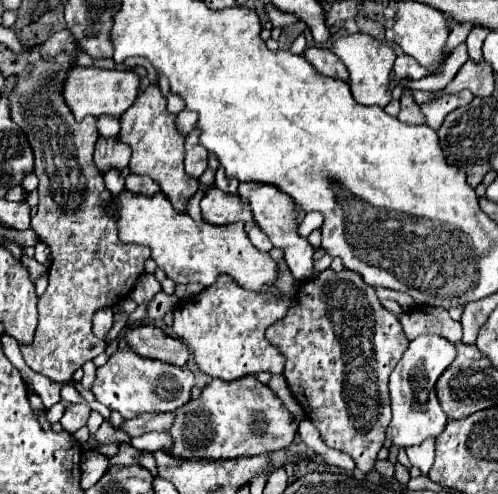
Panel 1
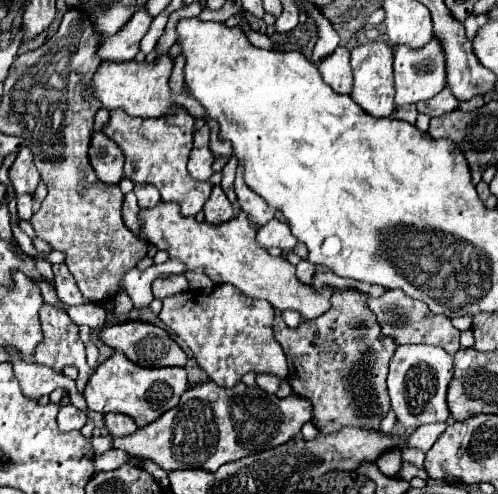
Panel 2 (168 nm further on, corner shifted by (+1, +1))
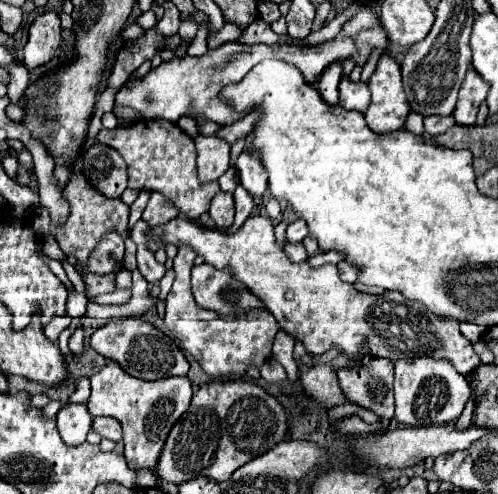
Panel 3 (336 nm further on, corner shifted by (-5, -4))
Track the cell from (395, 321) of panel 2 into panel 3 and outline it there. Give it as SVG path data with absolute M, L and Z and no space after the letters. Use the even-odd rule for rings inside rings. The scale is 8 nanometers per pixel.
M176 216L168 224L156 226L154 238L176 248L188 246L202 256L206 264L218 270L230 268L232 276L258 296L268 310L272 310L280 328L302 340L306 350L312 354L324 354L336 344L348 356L358 356L360 344L366 342L378 358L446 358L464 376L468 376L480 362L470 340L458 330L456 320L438 318L426 312L420 302L406 300L400 292L384 292L382 296L362 294L354 290L352 284L342 282L336 266L332 264L320 268L310 268L306 262L292 264L286 252L276 246L274 226L268 216L250 216L250 220L246 220L234 234L204 228L194 220Z

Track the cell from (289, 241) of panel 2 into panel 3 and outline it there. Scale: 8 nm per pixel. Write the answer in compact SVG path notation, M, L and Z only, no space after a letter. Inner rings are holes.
M294 220L294 222L290 222L288 228L286 228L286 240L288 240L290 244L298 244L298 242L302 242L306 234L308 234L308 232L306 232L306 224L304 224L304 220Z

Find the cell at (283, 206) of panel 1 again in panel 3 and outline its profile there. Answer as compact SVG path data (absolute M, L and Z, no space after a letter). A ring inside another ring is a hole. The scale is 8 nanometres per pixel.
M242 152L236 160L236 170L240 176L240 184L246 188L246 192L250 192L254 200L262 200L266 192L266 170L258 164L258 158Z

